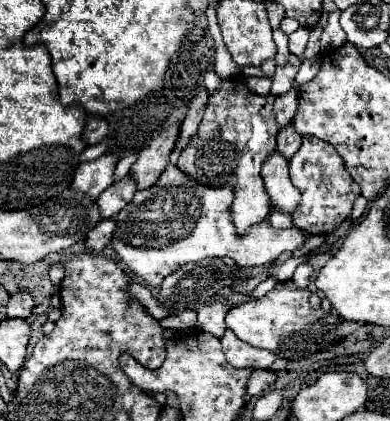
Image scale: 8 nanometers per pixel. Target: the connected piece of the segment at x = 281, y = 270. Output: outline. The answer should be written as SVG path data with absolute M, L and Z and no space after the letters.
M307 255L307 257L291 257L285 263L271 263L269 269L267 269L267 275L273 277L273 279L277 279L277 281L281 281L281 283L289 281L293 277L295 267L301 265L301 263L305 263L305 261L309 261L309 259L311 259L311 255Z

